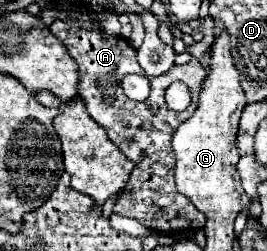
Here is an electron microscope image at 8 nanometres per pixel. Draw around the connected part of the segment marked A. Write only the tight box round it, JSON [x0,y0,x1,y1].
[49,22,207,234]

